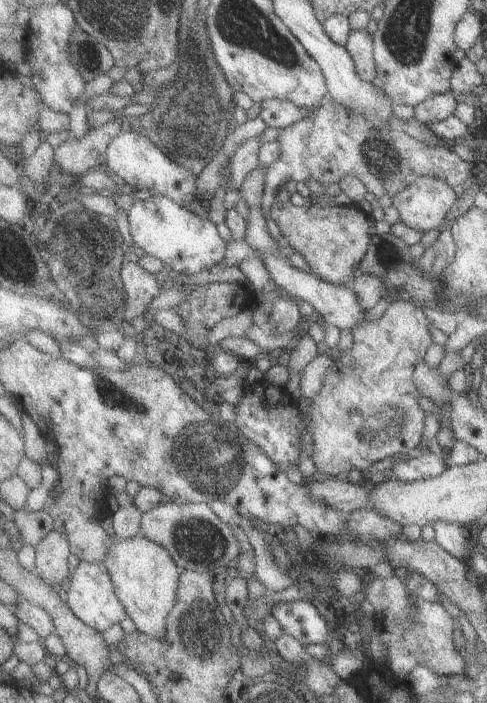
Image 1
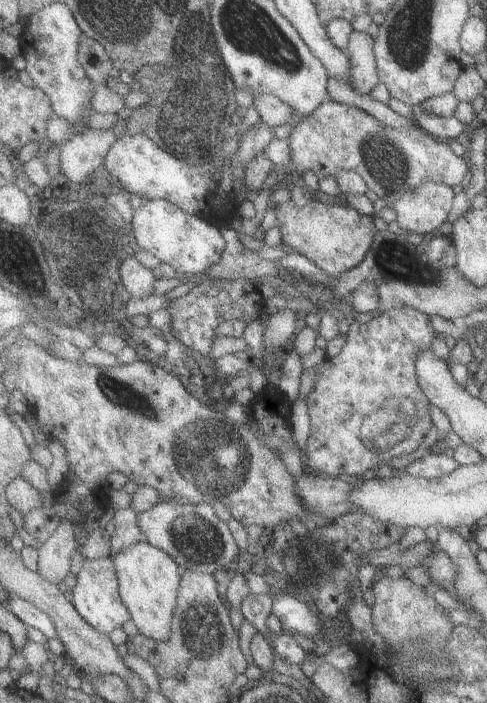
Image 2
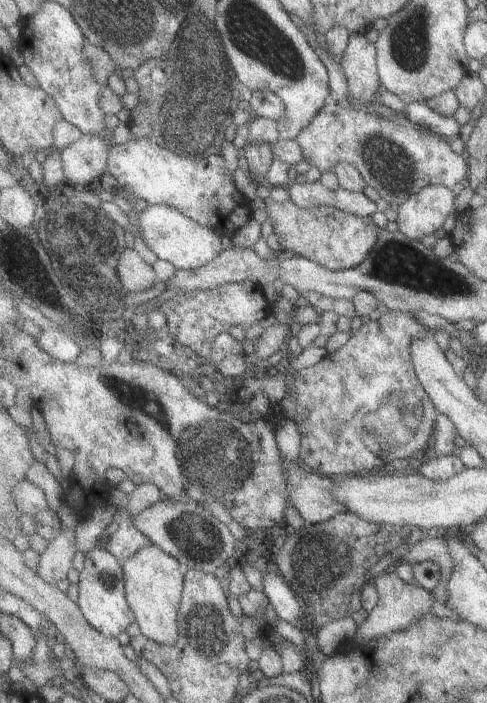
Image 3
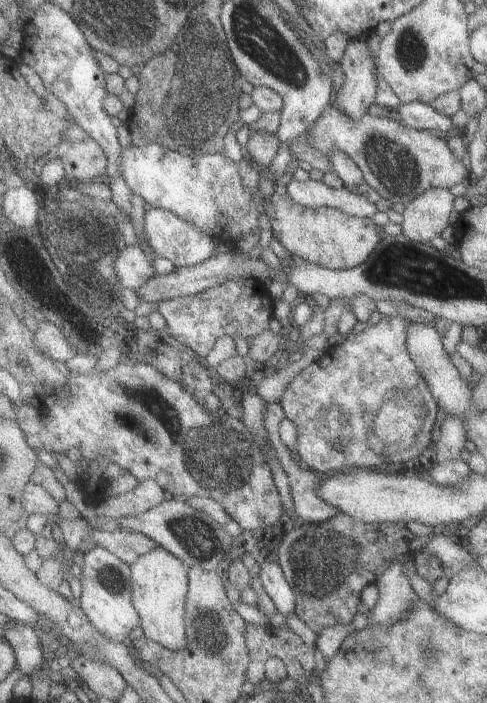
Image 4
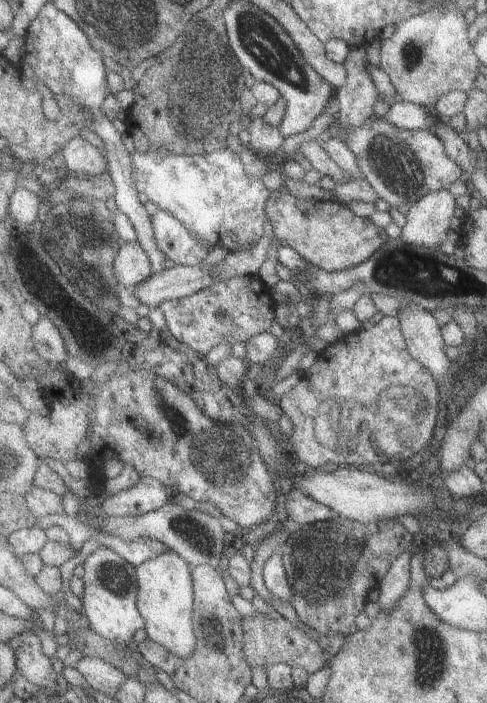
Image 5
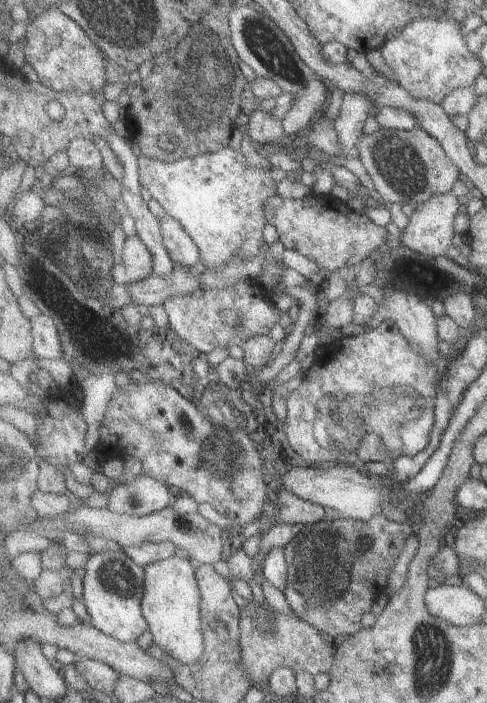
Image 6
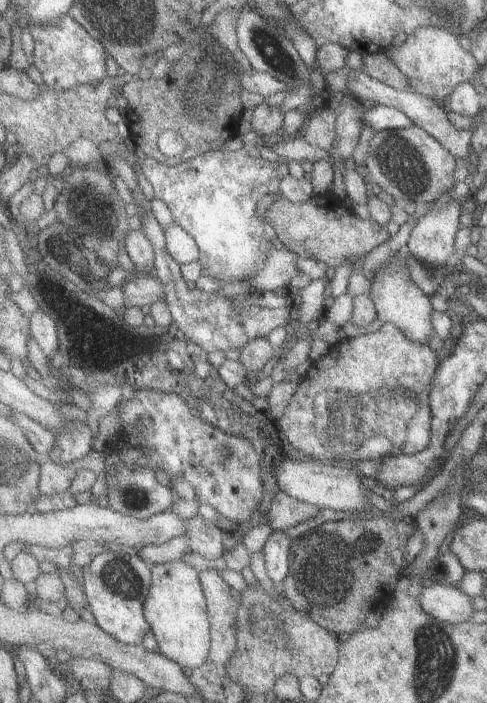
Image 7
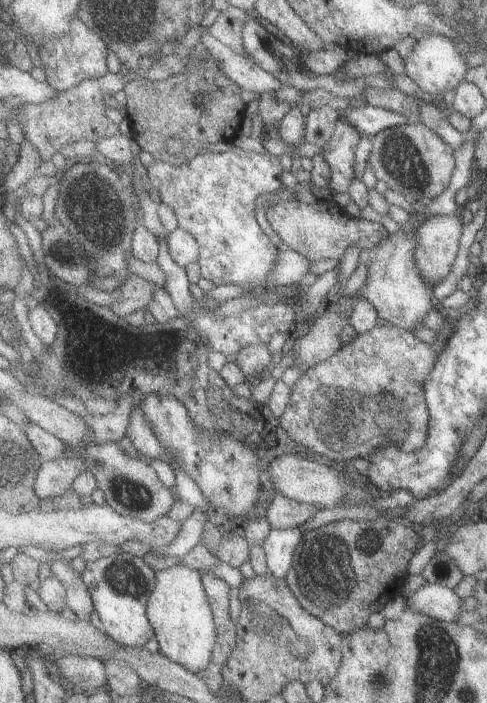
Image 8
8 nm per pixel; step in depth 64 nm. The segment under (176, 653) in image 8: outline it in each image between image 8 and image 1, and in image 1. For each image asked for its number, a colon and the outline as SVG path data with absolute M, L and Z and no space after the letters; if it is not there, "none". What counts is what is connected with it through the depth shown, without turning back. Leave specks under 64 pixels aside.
1: M129 536L123 540L115 538L113 544L107 546L103 566L111 576L111 584L119 596L119 602L123 602L127 608L127 616L137 630L147 636L163 638L167 632L167 616L171 616L179 596L179 580L187 570L175 564L175 558L171 558L163 544L145 536Z
2: M137 540L129 546L123 546L119 552L111 554L113 570L117 574L119 596L139 630L139 634L151 640L169 640L171 638L171 620L175 620L175 604L179 604L179 588L183 584L183 566L175 562L163 548L157 548L145 540Z
3: M153 544L139 548L139 552L119 560L119 564L123 568L127 604L135 614L135 624L139 626L141 636L155 640L159 644L175 644L179 636L177 624L179 604L183 602L183 582L189 568Z
4: M153 548L127 566L131 574L131 602L133 608L139 612L145 638L169 650L183 648L187 644L187 628L183 614L191 568L163 548Z
5: M165 550L153 558L147 558L139 566L135 566L137 580L137 604L139 614L145 620L147 638L157 646L169 650L169 654L189 656L195 650L195 634L193 634L193 580L189 566L177 552Z
6: M175 552L169 558L143 566L143 618L147 618L149 634L153 642L165 648L173 658L181 662L197 662L203 654L203 628L201 628L201 596L195 578L195 564Z
7: M169 560L151 566L151 588L145 596L145 616L165 658L179 666L197 668L211 652L211 626L207 616L207 596L199 572L183 560Z

